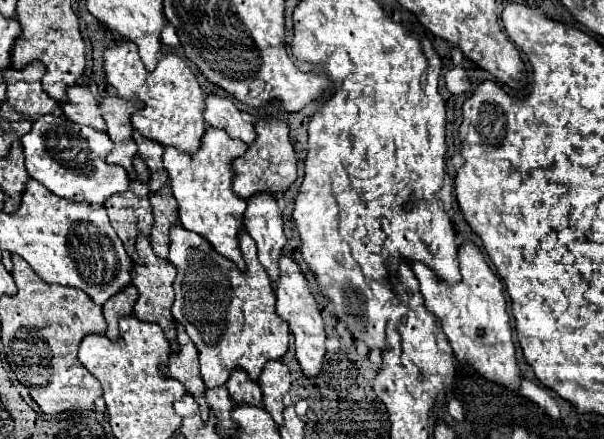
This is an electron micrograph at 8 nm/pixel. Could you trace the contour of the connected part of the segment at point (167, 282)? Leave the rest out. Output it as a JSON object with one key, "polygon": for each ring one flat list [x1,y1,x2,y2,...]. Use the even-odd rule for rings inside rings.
{"polygon":[[142,236,138,242,136,242,136,250,138,250,138,256,144,260,144,264,134,264,134,286,138,288,138,302,134,306,134,316,142,322,154,322,158,324,164,334,166,334,166,340,170,342,170,348,172,348,172,354,176,354,180,350,178,342,176,342,176,322,170,314,170,308,172,308,172,302,174,302,174,278,176,278,176,270,170,262,162,262,160,258,156,258,150,242,146,236]]}

